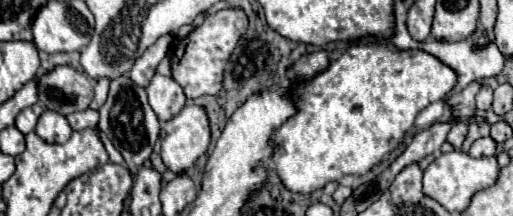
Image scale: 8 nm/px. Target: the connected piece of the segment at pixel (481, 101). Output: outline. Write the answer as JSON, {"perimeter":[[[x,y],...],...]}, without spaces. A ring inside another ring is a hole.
{"perimeter":[[[482,86],[482,90],[476,94],[476,106],[478,110],[488,110],[492,106],[492,88],[490,86]]]}

